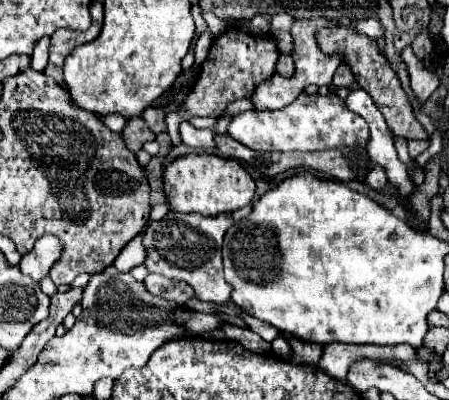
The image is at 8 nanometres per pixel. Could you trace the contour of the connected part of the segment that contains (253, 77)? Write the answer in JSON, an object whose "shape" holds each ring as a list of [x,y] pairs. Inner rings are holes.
{"shape":[[[234,27],[220,33],[210,47],[208,59],[202,65],[192,91],[188,93],[188,97],[184,99],[180,109],[170,111],[164,117],[172,143],[174,145],[180,143],[178,125],[182,121],[190,121],[196,115],[220,117],[228,103],[232,103],[236,99],[252,97],[256,87],[276,73],[276,61],[278,61],[278,47],[276,47],[276,39],[272,35],[248,35],[246,31],[240,31]]]}

